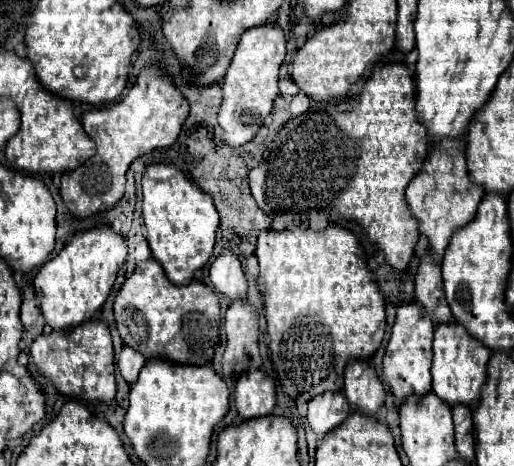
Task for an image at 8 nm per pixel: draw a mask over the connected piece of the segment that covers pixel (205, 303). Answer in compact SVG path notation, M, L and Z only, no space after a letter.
M153 257L147 259L141 267L137 267L131 277L127 277L115 297L115 327L123 343L131 349L137 349L147 359L159 357L169 359L177 365L209 365L215 353L215 345L219 341L219 321L219 299L209 287L199 281L191 281L183 287L173 285L163 273L163 267Z

